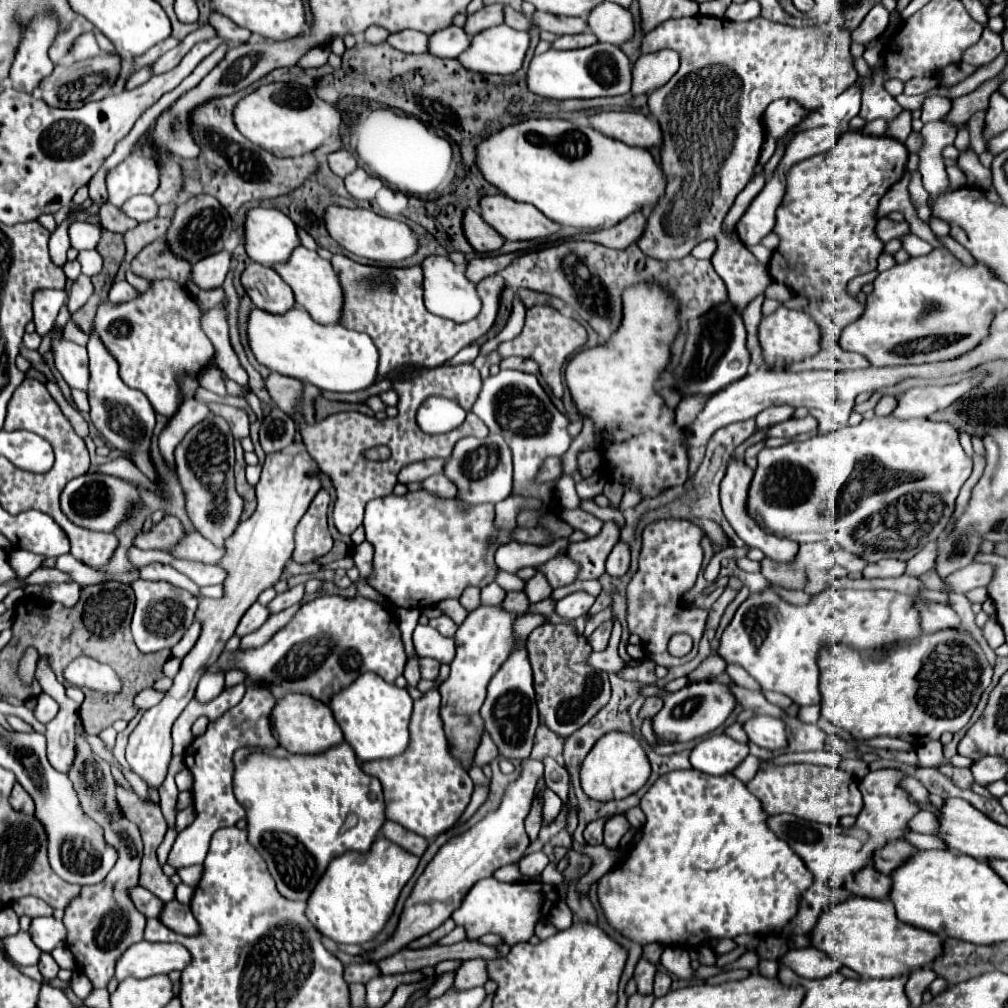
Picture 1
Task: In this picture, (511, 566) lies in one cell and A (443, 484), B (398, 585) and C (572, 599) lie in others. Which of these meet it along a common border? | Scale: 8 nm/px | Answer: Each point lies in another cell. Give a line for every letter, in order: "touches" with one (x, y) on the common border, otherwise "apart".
A: apart
B: touches (496, 551)
C: apart

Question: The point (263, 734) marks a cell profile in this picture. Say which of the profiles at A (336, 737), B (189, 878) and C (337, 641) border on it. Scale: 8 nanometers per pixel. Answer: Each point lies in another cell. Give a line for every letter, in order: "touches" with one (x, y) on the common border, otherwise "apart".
A: touches (270, 724)
B: touches (190, 865)
C: touches (262, 686)

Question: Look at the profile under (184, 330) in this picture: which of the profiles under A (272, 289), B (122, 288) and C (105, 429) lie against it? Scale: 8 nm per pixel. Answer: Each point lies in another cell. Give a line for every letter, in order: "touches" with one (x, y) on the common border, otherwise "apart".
A: apart
B: touches (123, 301)
C: touches (119, 374)

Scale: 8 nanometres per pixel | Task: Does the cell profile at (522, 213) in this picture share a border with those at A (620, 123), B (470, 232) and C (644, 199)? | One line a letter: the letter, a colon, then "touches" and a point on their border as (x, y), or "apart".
A: apart
B: touches (490, 226)
C: touches (530, 204)

